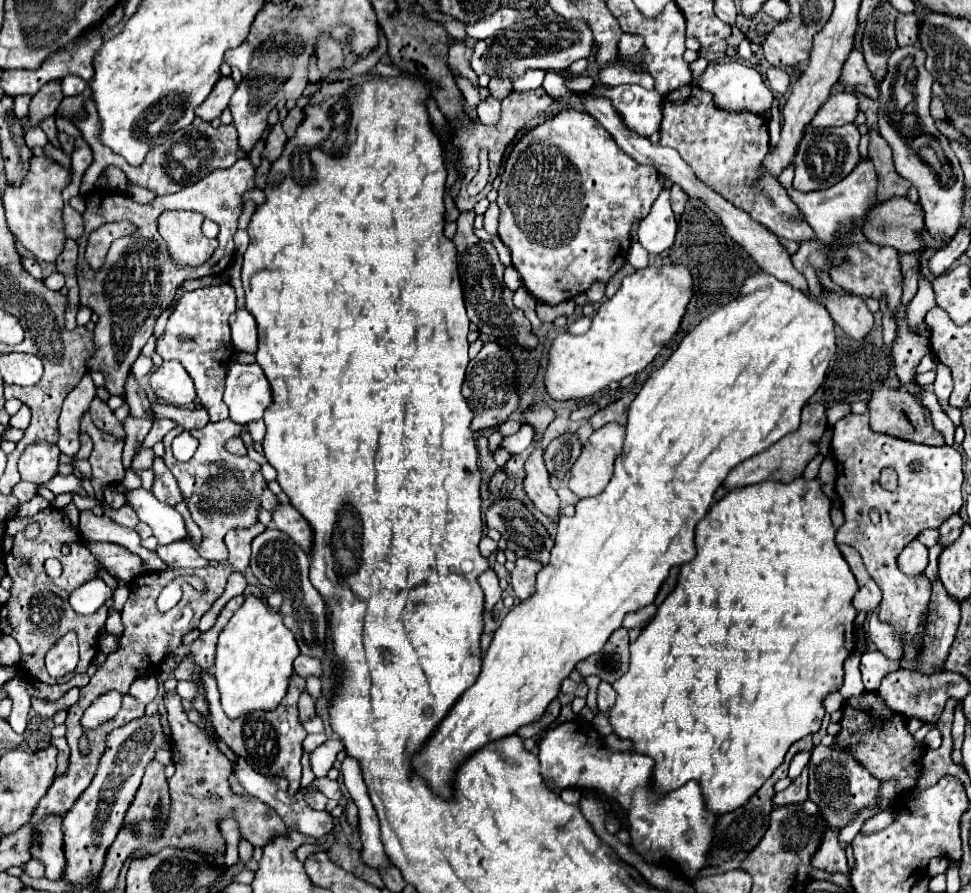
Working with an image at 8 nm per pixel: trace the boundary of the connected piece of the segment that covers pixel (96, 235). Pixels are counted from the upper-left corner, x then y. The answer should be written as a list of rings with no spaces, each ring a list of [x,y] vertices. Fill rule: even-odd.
[[[116,221],[116,223],[106,223],[102,227],[98,227],[90,237],[88,237],[88,247],[86,247],[86,255],[88,261],[94,263],[96,269],[100,269],[100,265],[104,263],[104,255],[110,247],[110,243],[118,237],[124,237],[132,233],[132,225],[128,221]]]

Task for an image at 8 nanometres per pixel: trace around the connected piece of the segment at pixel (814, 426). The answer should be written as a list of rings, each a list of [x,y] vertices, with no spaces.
[[[808,403],[808,405],[804,405],[800,427],[794,433],[782,437],[778,443],[774,443],[766,451],[746,459],[740,465],[736,465],[736,469],[732,469],[732,473],[726,477],[724,487],[726,489],[738,489],[738,487],[746,487],[746,485],[752,485],[752,483],[762,483],[766,479],[788,483],[794,477],[800,477],[804,473],[806,463],[820,449],[820,441],[822,441],[822,435],[826,431],[826,425],[828,425],[828,421],[826,421],[826,407],[822,403]]]

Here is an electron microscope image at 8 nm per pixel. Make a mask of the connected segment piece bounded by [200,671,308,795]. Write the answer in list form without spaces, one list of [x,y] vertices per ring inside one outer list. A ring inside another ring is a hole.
[[[200,671],[200,683],[204,687],[206,693],[206,701],[208,701],[208,711],[210,711],[210,721],[218,733],[218,737],[240,757],[244,757],[256,771],[266,773],[266,775],[282,775],[290,781],[290,793],[296,795],[300,789],[300,757],[302,757],[302,741],[308,735],[304,731],[304,727],[298,721],[298,699],[302,695],[302,691],[306,689],[306,681],[302,677],[298,677],[296,673],[292,675],[292,685],[288,687],[288,693],[284,697],[284,701],[272,709],[272,711],[252,711],[246,715],[240,715],[236,719],[230,719],[222,707],[220,707],[220,695],[218,695],[218,687],[216,687],[216,679],[214,675],[210,675],[208,671]],[[268,739],[274,739],[274,747],[266,747],[266,755],[260,757],[258,755],[258,747],[266,745]]]

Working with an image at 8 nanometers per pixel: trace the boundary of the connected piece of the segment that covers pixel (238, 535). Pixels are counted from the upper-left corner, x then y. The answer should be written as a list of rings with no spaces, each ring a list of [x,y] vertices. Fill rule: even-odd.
[[[258,523],[252,529],[232,529],[226,535],[226,545],[228,545],[228,561],[230,565],[238,571],[244,573],[250,567],[250,541],[260,535],[266,527]]]

